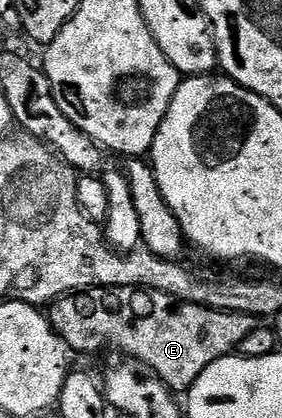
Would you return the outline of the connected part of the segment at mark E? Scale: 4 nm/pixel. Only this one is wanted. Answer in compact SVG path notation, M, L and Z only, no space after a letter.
M92 287L88 293L71 293L54 300L48 307L48 318L55 333L65 341L71 352L102 351L105 347L115 347L127 351L131 360L150 368L171 392L189 392L190 387L216 361L226 355L233 355L244 341L260 325L260 320L248 313L232 313L180 301L168 293L160 293L147 287Z

